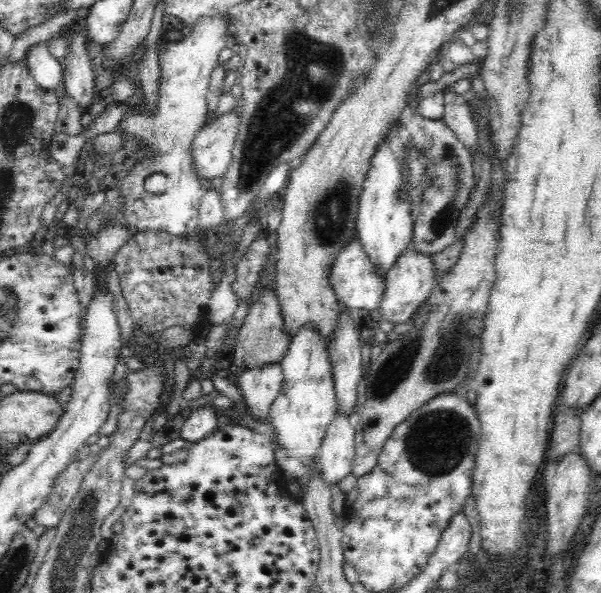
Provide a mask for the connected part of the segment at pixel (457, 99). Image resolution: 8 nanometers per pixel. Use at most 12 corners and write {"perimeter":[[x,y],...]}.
{"perimeter":[[443,93],[440,119],[474,153],[481,136],[467,96]]}

